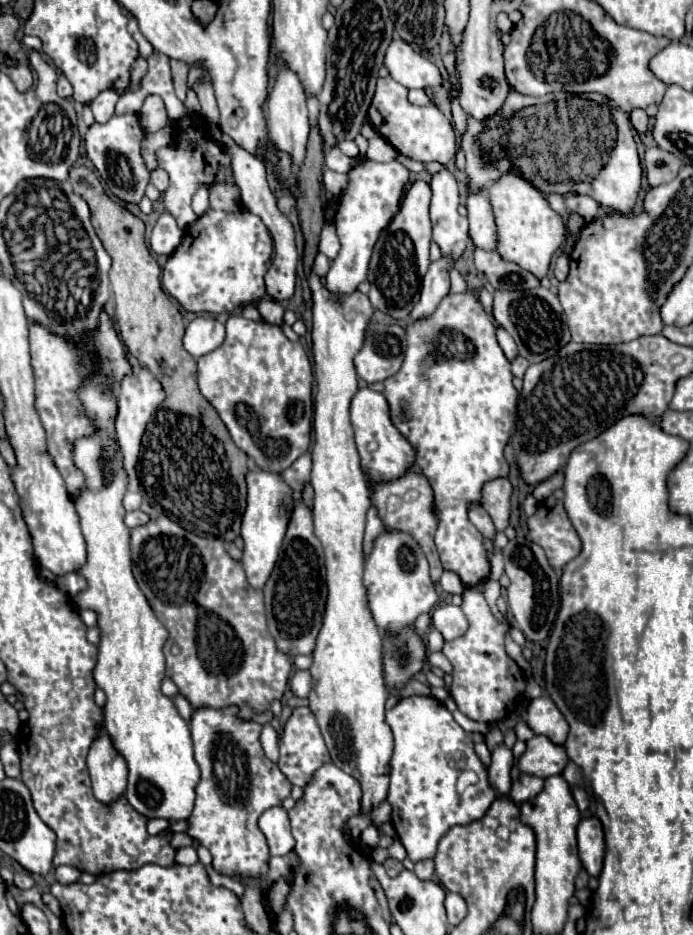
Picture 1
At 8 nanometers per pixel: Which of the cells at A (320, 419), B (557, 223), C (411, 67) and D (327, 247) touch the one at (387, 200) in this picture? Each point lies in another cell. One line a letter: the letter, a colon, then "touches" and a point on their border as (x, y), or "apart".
A: touches (336, 296)
B: apart
C: apart
D: touches (338, 239)

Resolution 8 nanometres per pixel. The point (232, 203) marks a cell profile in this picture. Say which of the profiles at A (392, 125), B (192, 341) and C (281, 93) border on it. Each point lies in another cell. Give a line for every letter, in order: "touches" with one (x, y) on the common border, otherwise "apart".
A: apart
B: touches (206, 314)
C: apart

